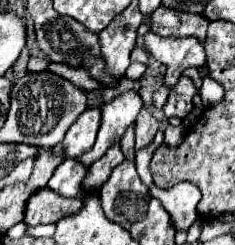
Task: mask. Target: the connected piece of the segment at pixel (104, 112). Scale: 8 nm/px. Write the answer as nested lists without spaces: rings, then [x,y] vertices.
[[[129,89],[121,95],[117,95],[113,101],[103,103],[99,109],[101,109],[101,127],[97,133],[97,141],[95,141],[93,149],[89,149],[81,157],[77,157],[85,167],[89,167],[93,161],[101,159],[113,143],[121,141],[125,129],[135,121],[135,117],[143,109],[143,99],[141,99],[139,91]]]

